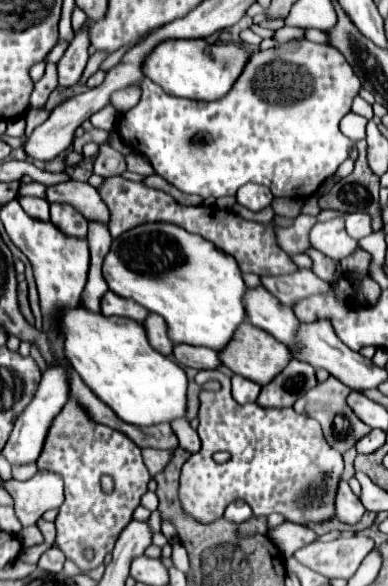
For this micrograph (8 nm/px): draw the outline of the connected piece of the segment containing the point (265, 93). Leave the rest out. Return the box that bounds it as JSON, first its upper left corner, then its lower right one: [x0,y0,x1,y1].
[118,40,360,200]

